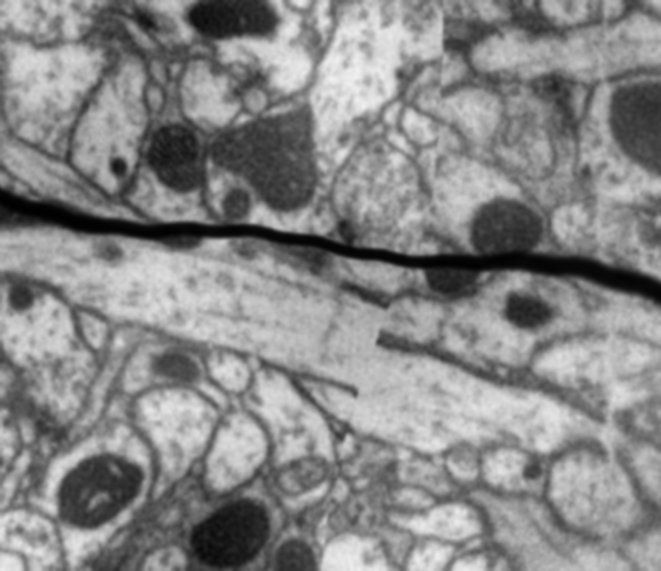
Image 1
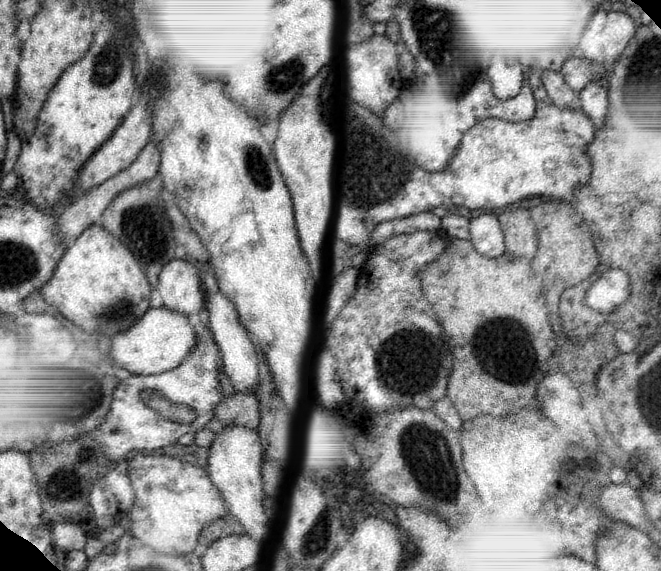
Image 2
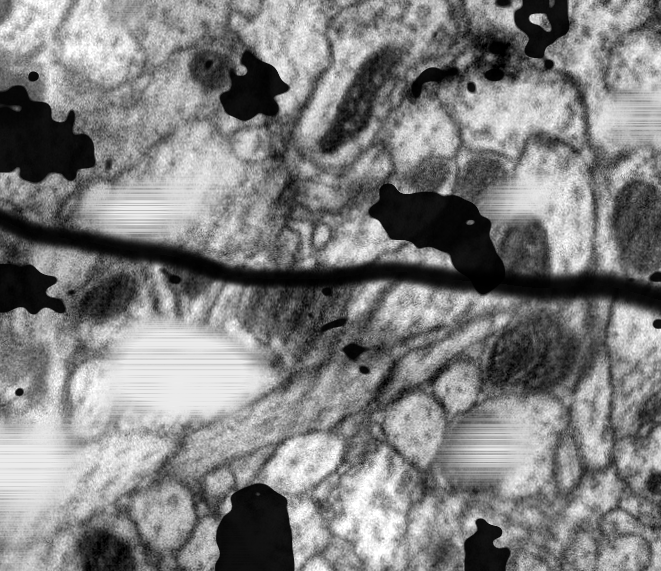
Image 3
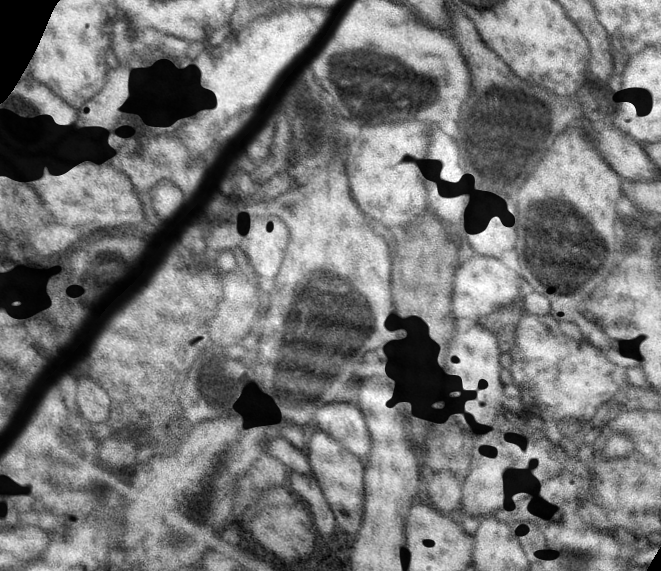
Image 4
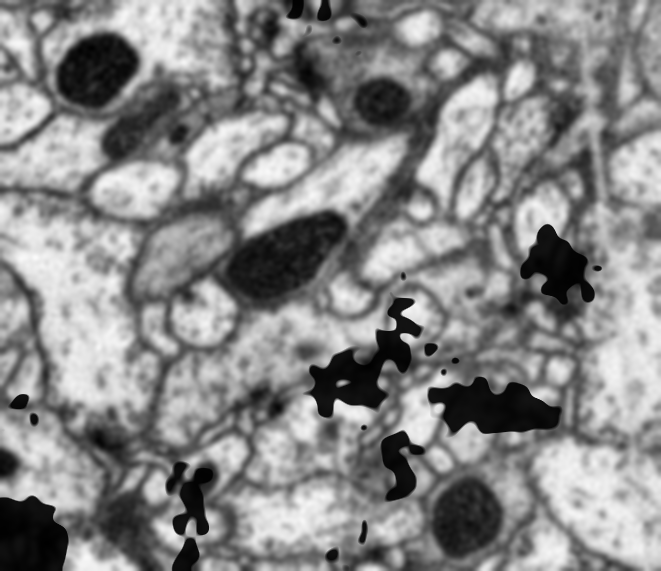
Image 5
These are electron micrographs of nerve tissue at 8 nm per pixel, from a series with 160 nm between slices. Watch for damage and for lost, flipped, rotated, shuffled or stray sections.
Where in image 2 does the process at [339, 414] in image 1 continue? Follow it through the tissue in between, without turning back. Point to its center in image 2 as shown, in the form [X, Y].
[238, 364]

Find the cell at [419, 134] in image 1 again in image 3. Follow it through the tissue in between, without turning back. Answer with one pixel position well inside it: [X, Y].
[256, 145]

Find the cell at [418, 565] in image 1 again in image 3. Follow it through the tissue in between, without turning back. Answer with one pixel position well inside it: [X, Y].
[203, 555]

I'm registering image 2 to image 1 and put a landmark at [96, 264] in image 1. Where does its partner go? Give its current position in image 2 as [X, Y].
[172, 121]

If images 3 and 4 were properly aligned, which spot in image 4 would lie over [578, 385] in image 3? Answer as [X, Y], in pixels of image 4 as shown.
[548, 130]

